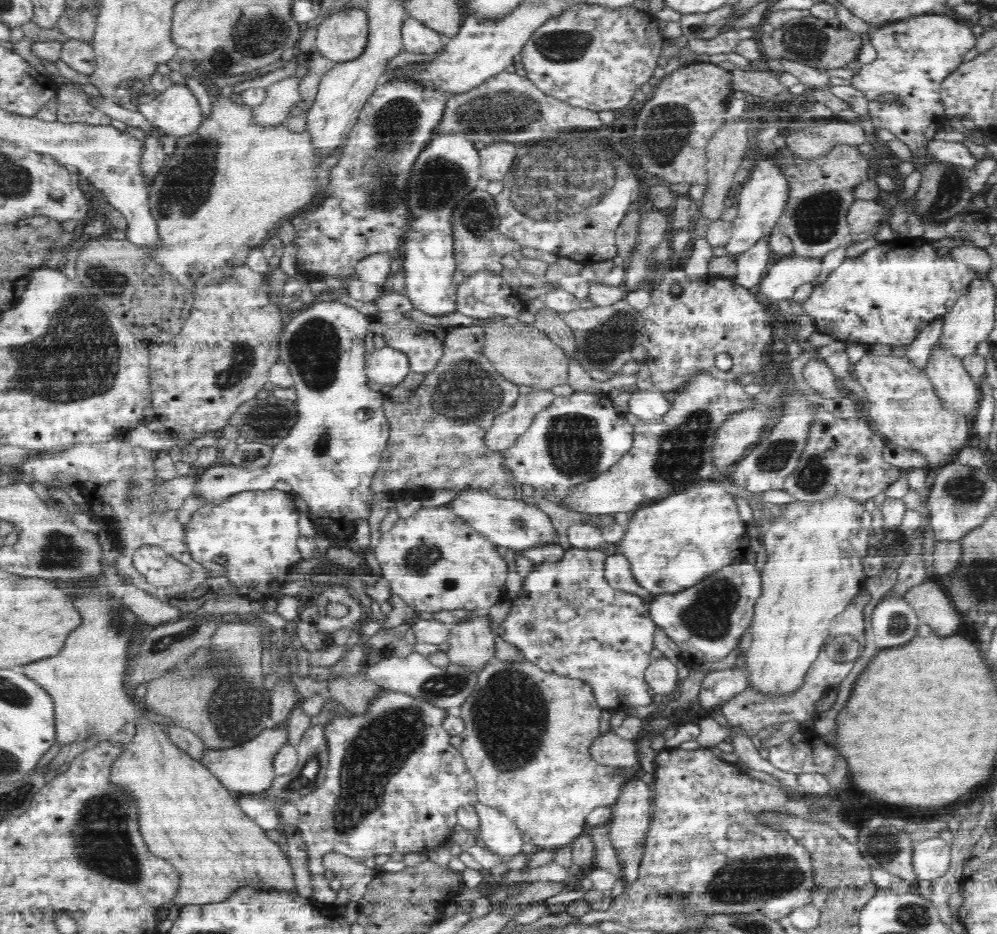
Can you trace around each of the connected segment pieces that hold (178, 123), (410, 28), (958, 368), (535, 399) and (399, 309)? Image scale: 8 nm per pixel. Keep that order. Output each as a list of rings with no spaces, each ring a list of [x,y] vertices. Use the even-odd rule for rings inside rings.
[[[171,85],[148,103],[136,104],[137,109],[154,127],[171,137],[195,132],[203,122],[202,109],[188,85]]]
[[[412,17],[403,22],[401,33],[403,50],[407,52],[432,54],[442,50],[446,44],[441,33]]]
[[[937,345],[924,369],[936,395],[942,400],[942,408],[960,411],[966,418],[976,415],[980,387],[964,368],[961,358],[949,354],[943,346]]]
[[[534,389],[530,394],[521,396],[508,412],[497,416],[492,428],[484,436],[486,446],[495,455],[514,446],[515,440],[530,428],[530,424],[544,408],[550,406],[555,400],[550,390]]]
[[[388,284],[383,287],[382,294],[373,301],[378,312],[370,317],[371,326],[367,330],[374,333],[374,335],[383,337],[387,347],[400,350],[406,354],[409,359],[410,371],[427,373],[434,370],[436,364],[442,359],[445,341],[452,329],[444,328],[444,326],[427,327],[412,319],[408,320],[404,314],[416,310],[416,307],[412,305],[406,295],[396,293],[390,289]]]

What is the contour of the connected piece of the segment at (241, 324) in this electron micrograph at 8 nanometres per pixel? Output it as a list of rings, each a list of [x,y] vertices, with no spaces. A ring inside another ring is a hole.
[[[234,276],[224,278],[220,282],[208,284],[208,286],[200,288],[200,290],[196,290],[193,293],[193,297],[194,302],[188,315],[188,320],[186,320],[186,324],[184,324],[184,328],[182,328],[178,336],[172,342],[168,342],[168,344],[146,344],[146,352],[150,352],[149,368],[151,368],[152,407],[155,412],[155,419],[160,420],[167,429],[191,440],[194,436],[202,436],[212,430],[222,430],[226,424],[229,424],[230,416],[238,410],[238,407],[244,405],[244,402],[252,401],[261,390],[264,390],[264,385],[269,381],[269,371],[272,369],[272,366],[279,362],[279,338],[284,329],[282,312],[280,312],[277,303],[272,303],[269,293],[264,294],[258,288],[242,286]]]

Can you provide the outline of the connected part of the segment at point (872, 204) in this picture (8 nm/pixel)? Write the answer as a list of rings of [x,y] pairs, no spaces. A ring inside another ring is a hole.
[[[856,199],[847,212],[847,221],[851,234],[855,237],[862,232],[872,231],[878,222],[887,222],[889,210],[877,202],[877,200]]]

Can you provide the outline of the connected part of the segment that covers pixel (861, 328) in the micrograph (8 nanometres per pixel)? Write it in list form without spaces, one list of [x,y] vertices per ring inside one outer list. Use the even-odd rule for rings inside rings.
[[[898,236],[879,242],[874,248],[865,250],[859,257],[846,258],[832,271],[825,282],[816,285],[810,297],[802,303],[793,299],[778,301],[778,308],[796,317],[807,314],[814,321],[816,331],[849,344],[909,346],[918,334],[955,305],[979,273],[966,264],[955,260],[945,252],[936,251],[924,237]]]

